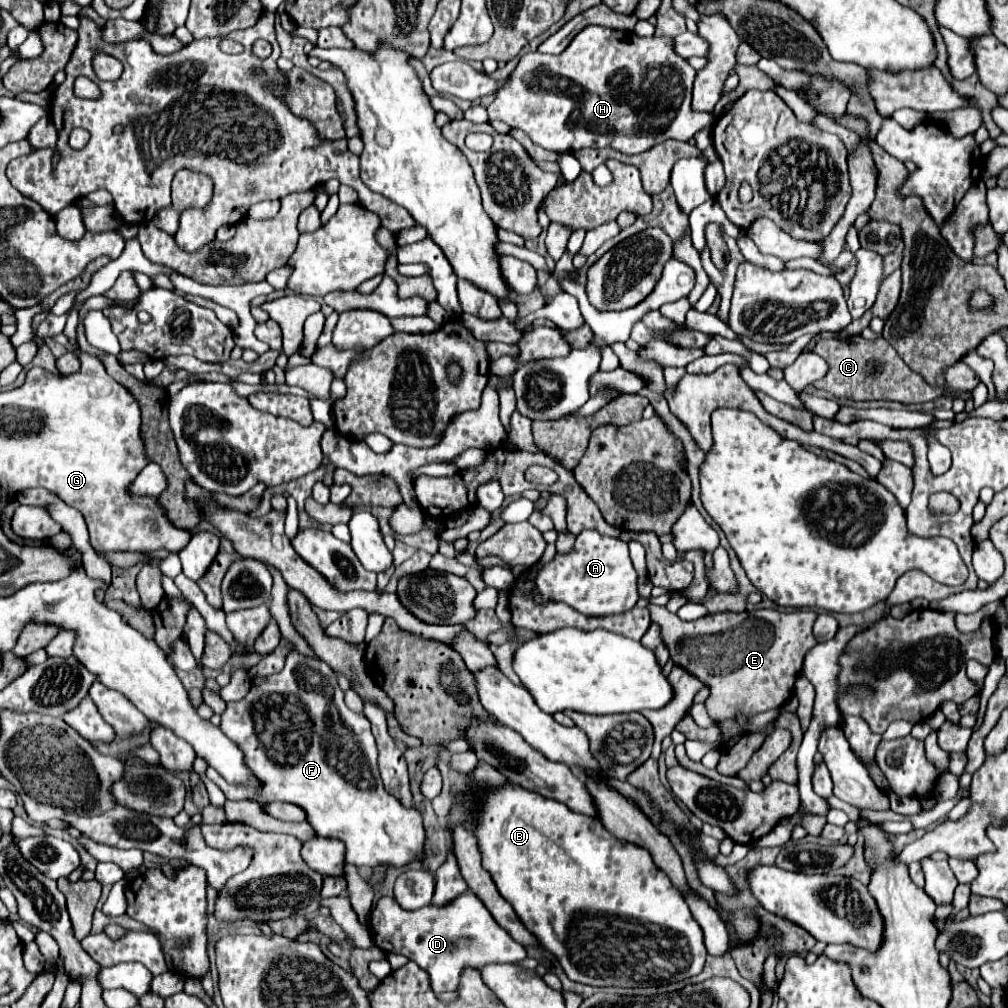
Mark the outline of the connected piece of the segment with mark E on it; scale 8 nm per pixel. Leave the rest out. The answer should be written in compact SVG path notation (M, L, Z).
M648 605L652 621L660 625L662 641L670 651L670 659L678 667L686 667L698 675L710 689L706 709L714 721L724 721L736 713L756 715L780 707L794 693L796 675L802 669L804 655L816 645L812 635L816 611L780 613L774 609L758 609L748 613L716 613L698 621L682 621L666 607Z

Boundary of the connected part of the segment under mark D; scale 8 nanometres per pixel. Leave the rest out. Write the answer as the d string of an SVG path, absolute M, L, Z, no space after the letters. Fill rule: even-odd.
M472 891L462 893L446 907L428 905L418 911L406 911L396 899L382 897L372 911L370 933L384 953L400 953L418 963L430 975L434 993L456 991L464 967L482 969L486 963L518 963L526 959L526 949L492 919Z

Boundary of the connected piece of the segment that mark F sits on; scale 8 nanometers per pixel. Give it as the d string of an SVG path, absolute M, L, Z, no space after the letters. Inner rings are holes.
M292 651L280 673L252 679L250 691L244 699L226 703L220 729L228 739L238 743L244 753L246 767L260 781L260 787L256 791L248 791L248 787L244 785L227 784L218 773L206 773L224 791L227 800L250 800L256 803L286 801L302 807L306 811L306 821L314 825L314 831L318 835L344 841L346 863L352 863L356 867L402 867L422 857L422 847L426 839L422 815L414 807L402 807L396 797L384 791L382 779L378 775L378 749L374 743L374 735L370 733L370 721L364 715L354 713L346 707L344 693L338 687L336 675L324 661L314 661ZM280 711L284 711L284 727L280 727ZM280 731L284 739L276 739L276 733Z

